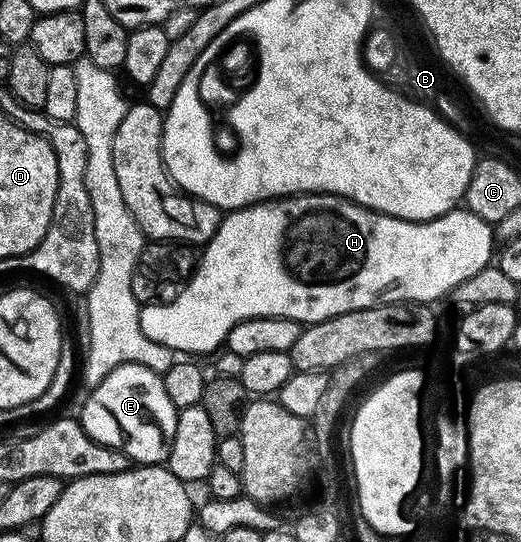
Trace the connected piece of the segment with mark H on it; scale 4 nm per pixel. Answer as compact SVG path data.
M309 192L306 194L296 194L294 196L280 196L278 200L263 200L259 204L250 204L248 208L236 208L228 211L226 215L220 219L219 229L217 234L213 234L213 238L202 249L201 255L197 260L197 267L195 273L191 276L191 279L186 281L185 286L178 289L179 297L176 300L171 300L168 304L159 304L160 302L152 302L150 304L142 305L139 309L139 325L141 330L148 338L153 342L157 342L161 346L171 348L176 354L195 354L191 352L211 352L224 347L229 330L233 330L233 326L237 326L237 322L245 322L249 318L261 318L262 316L280 316L281 318L289 318L290 320L296 320L299 324L304 326L309 324L316 324L322 320L328 320L333 318L337 314L349 314L350 312L356 312L357 310L365 310L366 308L376 308L377 305L384 302L389 304L398 304L400 302L435 302L431 300L439 300L446 297L457 286L461 286L461 282L465 282L465 278L473 278L473 274L477 274L483 268L488 267L493 260L493 252L491 256L491 240L493 241L493 228L492 225L486 224L481 218L477 218L472 212L468 212L466 207L456 206L451 209L450 212L446 212L444 216L439 216L435 220L402 220L396 216L386 216L384 212L374 212L371 208L362 208L361 205L355 204L352 200L345 200L341 196L328 196L325 192Z

